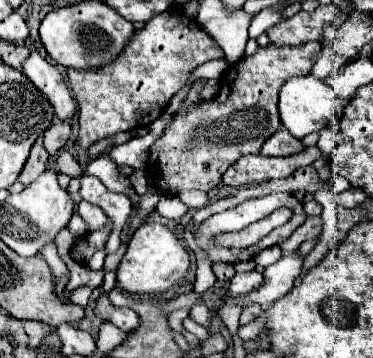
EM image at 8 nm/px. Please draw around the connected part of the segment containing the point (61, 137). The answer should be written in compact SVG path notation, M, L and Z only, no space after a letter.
M57 122L57 124L51 124L51 128L47 128L47 132L43 134L43 144L45 144L45 150L55 156L67 142L69 138L69 132L71 132L71 126L67 122Z

